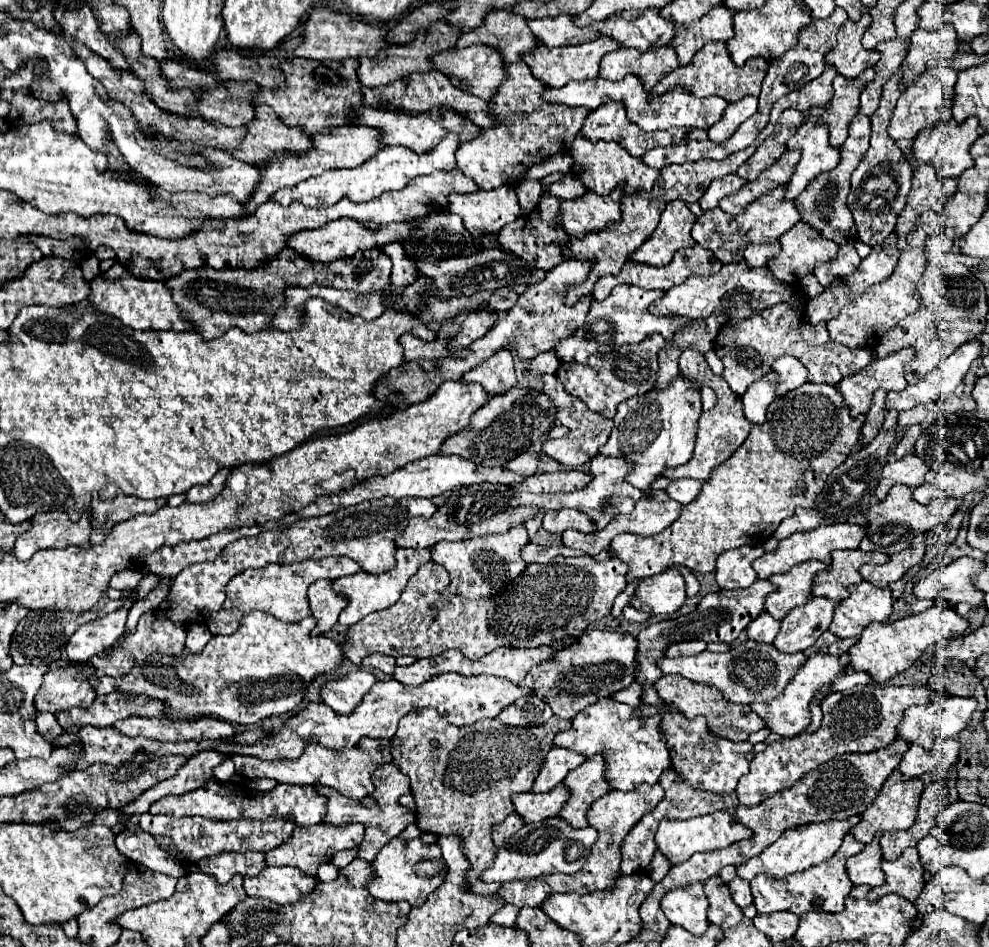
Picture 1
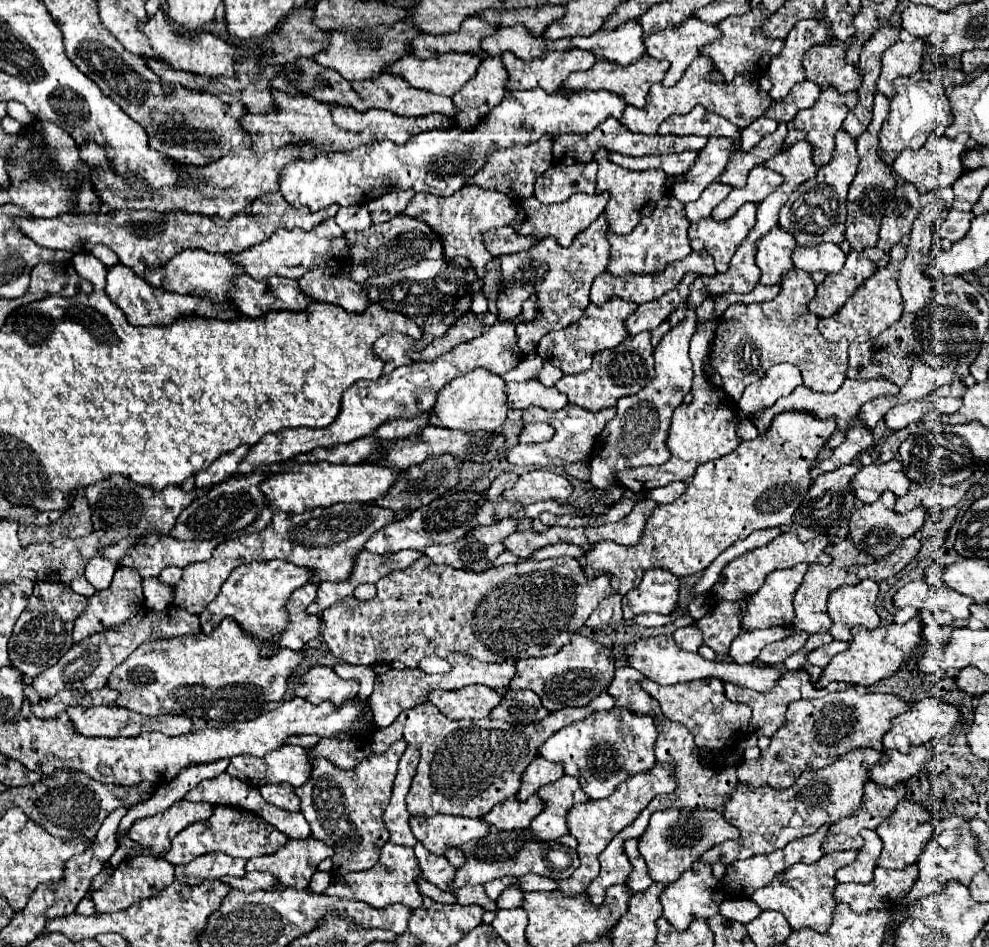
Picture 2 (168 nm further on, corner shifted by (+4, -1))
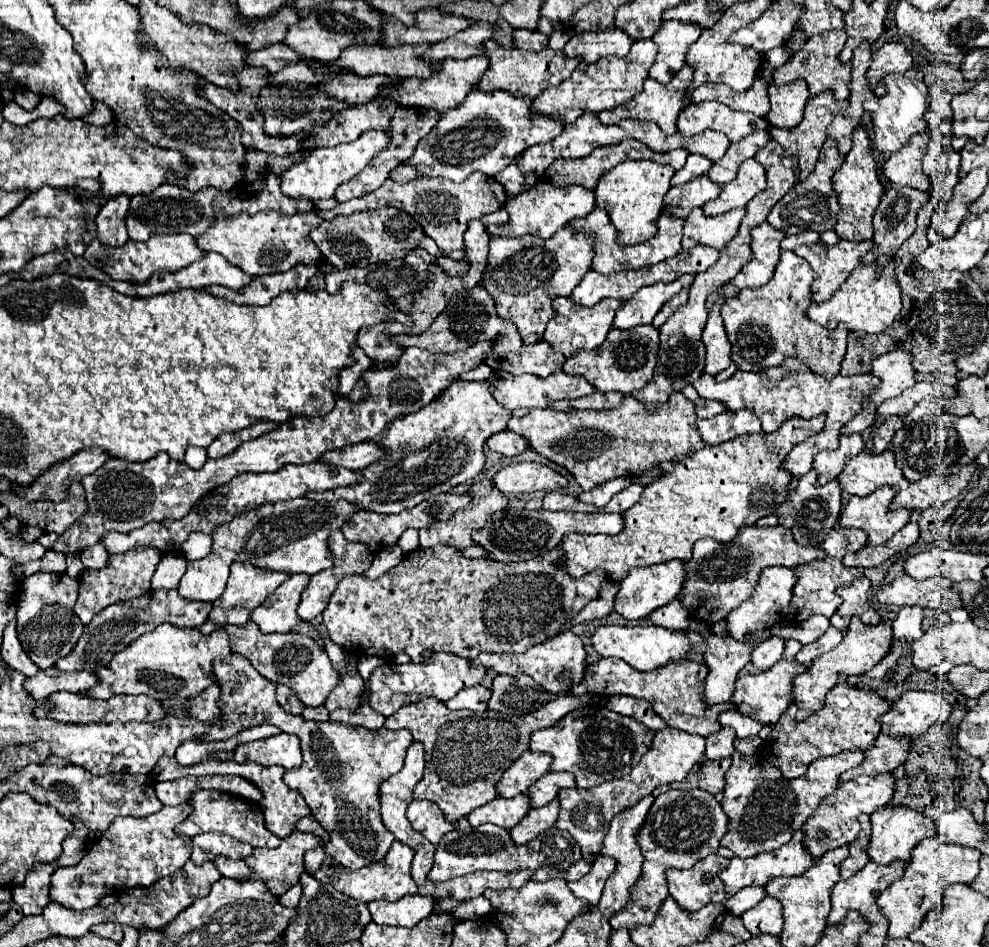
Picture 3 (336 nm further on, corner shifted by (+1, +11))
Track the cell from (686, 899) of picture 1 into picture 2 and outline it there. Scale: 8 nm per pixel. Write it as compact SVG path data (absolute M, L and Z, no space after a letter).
M695 861L675 883L667 885L661 893L661 905L663 905L663 917L669 919L669 923L677 931L685 931L691 921L695 919L707 919L719 911L721 901L725 899L725 891L717 879L711 875L711 867L705 863Z

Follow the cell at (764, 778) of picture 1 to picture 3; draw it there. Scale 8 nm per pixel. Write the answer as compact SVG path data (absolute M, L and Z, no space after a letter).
M838 683L828 691L824 709L816 711L808 721L798 723L790 713L784 713L778 723L772 727L770 737L764 741L762 757L768 759L774 767L778 767L784 779L796 779L806 773L812 761L836 755L850 749L866 749L872 747L872 741L880 733L878 717L890 709L890 703L880 699L874 691L854 689L846 683Z

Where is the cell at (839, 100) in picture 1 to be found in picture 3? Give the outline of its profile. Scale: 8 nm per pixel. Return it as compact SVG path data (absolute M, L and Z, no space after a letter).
M824 91L822 95L818 95L814 99L808 99L806 109L804 109L804 119L802 119L802 123L796 129L776 129L776 127L770 127L770 135L784 147L784 155L798 157L798 165L796 165L798 181L804 181L810 175L810 171L812 171L812 167L814 167L814 163L818 159L820 147L826 141L826 127L846 107L848 107L848 101L836 101L830 91Z

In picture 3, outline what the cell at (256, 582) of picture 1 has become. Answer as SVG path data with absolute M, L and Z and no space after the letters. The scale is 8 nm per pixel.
M232 563L226 589L224 589L222 597L218 597L218 599L212 603L212 611L210 611L206 623L204 623L202 627L198 627L200 633L210 635L212 631L216 631L216 629L222 627L222 625L246 625L248 619L250 619L250 611L256 609L260 603L264 603L264 599L266 599L284 579L288 579L286 573L260 569L260 567L250 565L250 563Z

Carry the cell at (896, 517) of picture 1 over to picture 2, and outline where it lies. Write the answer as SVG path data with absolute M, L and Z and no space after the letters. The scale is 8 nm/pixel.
M885 491L875 503L871 505L863 505L861 509L857 509L851 519L849 519L849 533L851 539L857 547L857 551L865 551L867 555L873 555L875 559L881 559L885 555L889 555L891 551L895 551L903 539L907 539L909 535L915 535L921 525L925 523L925 519L929 517L929 511L925 511L925 507L915 507L907 513L895 513L897 495L893 495L891 491Z

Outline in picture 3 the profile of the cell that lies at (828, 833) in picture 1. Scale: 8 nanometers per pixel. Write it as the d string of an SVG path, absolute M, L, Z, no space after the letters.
M796 831L796 835L786 845L782 845L780 849L776 849L772 853L760 853L760 855L754 855L754 857L748 857L748 859L732 857L730 865L720 873L720 879L726 887L726 895L732 897L748 885L764 887L772 877L794 877L794 875L808 871L808 867L812 867L812 857L802 845L802 831Z

